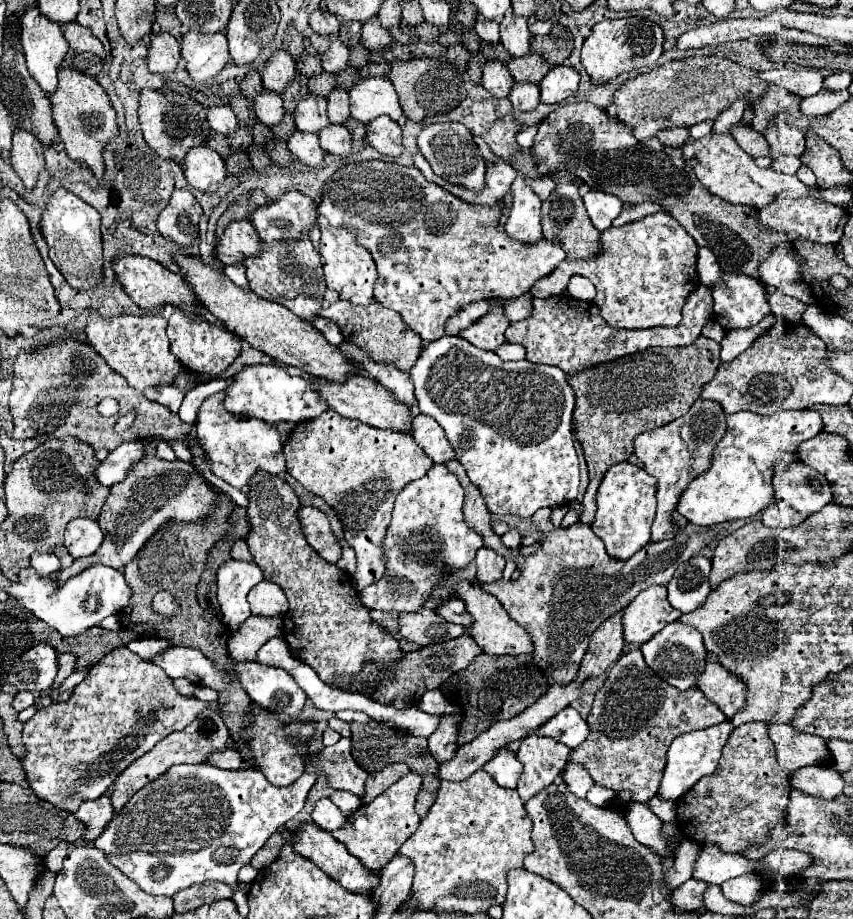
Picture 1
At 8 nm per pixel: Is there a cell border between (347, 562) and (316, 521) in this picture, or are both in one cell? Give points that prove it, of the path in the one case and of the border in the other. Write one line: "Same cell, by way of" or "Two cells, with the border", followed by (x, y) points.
Two cells, with the border (337, 565), (337, 562), (341, 559), (342, 554), (341, 546), (339, 546), (339, 543)

